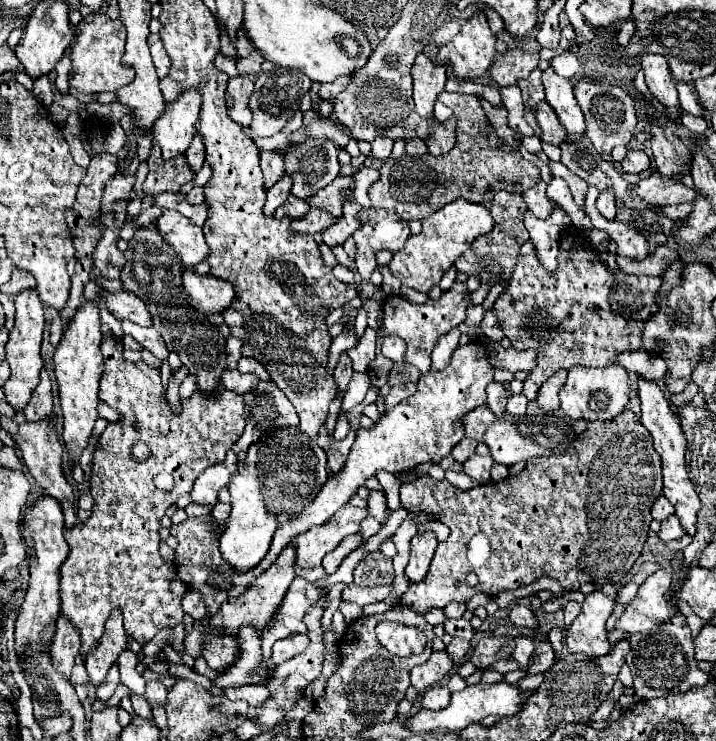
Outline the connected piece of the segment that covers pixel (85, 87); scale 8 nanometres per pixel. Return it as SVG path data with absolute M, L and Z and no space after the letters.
M103 13L87 15L91 19L83 19L79 25L73 27L73 53L71 53L71 73L69 73L69 87L79 89L83 93L103 93L103 91L117 91L119 87L131 83L135 71L121 63L123 47L125 47L125 31L123 23L117 19L109 19Z

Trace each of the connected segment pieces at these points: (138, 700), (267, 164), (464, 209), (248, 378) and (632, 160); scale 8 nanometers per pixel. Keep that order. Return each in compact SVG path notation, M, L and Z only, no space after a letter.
M132 695L130 699L137 715L152 720L152 710L143 696Z
M273 151L261 153L261 169L263 169L263 177L265 177L265 191L267 191L285 175L283 157Z
M455 199L447 203L421 223L423 231L419 235L411 235L407 239L405 249L393 253L393 259L389 263L391 273L403 285L417 289L421 293L429 293L435 285L439 285L443 273L453 267L455 259L459 259L459 255L463 255L477 237L487 235L493 229L493 217L489 209L485 205L469 203L465 199Z
M225 371L225 375L223 375L223 385L225 385L225 389L235 391L235 393L239 393L239 395L251 391L253 385L255 385L255 381L257 381L255 375L241 375L239 371Z
M629 149L627 157L621 161L621 169L625 173L641 173L649 165L651 165L649 157L645 155L645 151L639 151L639 149Z

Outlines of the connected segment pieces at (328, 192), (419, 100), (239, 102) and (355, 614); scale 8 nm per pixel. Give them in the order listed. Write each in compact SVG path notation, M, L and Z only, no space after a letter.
M339 175L339 179L335 179L335 183L329 183L327 187L319 189L315 195L307 197L307 203L311 207L323 209L323 211L335 215L336 218L340 218L343 215L343 203L351 201L351 197L343 195L343 191L353 191L353 189L355 189L353 177Z
M419 53L413 65L413 103L421 117L433 115L433 105L439 93L445 89L447 73L445 65L435 65L427 55Z
M231 77L229 87L225 93L227 99L227 113L235 123L241 127L251 125L251 111L249 111L249 97L253 93L253 81L249 77Z
M343 599L341 600L339 609L342 612L344 616L344 620L347 625L350 625L351 623L356 621L358 618L363 616L363 613L360 607L358 607L353 603L343 601Z

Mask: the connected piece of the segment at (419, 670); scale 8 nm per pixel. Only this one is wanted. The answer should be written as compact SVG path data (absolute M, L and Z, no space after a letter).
M433 651L427 663L417 665L411 669L411 687L415 687L419 693L425 689L441 683L447 673L451 673L453 663L445 651Z

